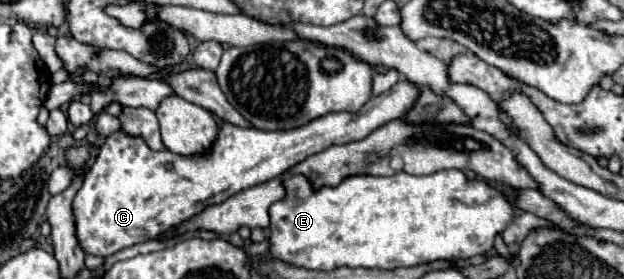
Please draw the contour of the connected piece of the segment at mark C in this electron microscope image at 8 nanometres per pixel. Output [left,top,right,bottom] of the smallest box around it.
[73,79,421,255]

